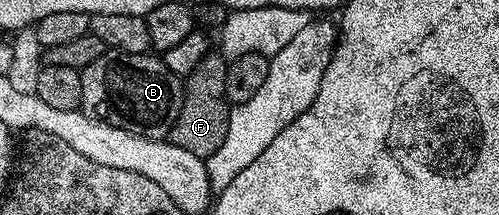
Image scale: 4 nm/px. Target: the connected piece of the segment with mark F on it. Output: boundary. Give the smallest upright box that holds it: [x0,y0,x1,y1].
[169,53,231,160]

